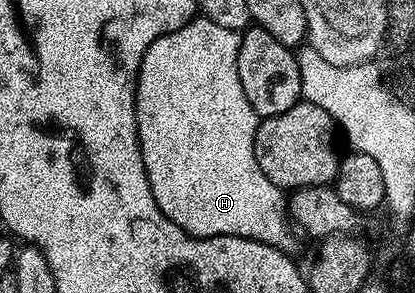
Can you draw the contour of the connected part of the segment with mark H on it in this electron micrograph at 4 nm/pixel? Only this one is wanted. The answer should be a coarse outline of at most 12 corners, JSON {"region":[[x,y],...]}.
{"region":[[239,31],[146,49],[134,97],[160,212],[293,251],[256,164]]}

